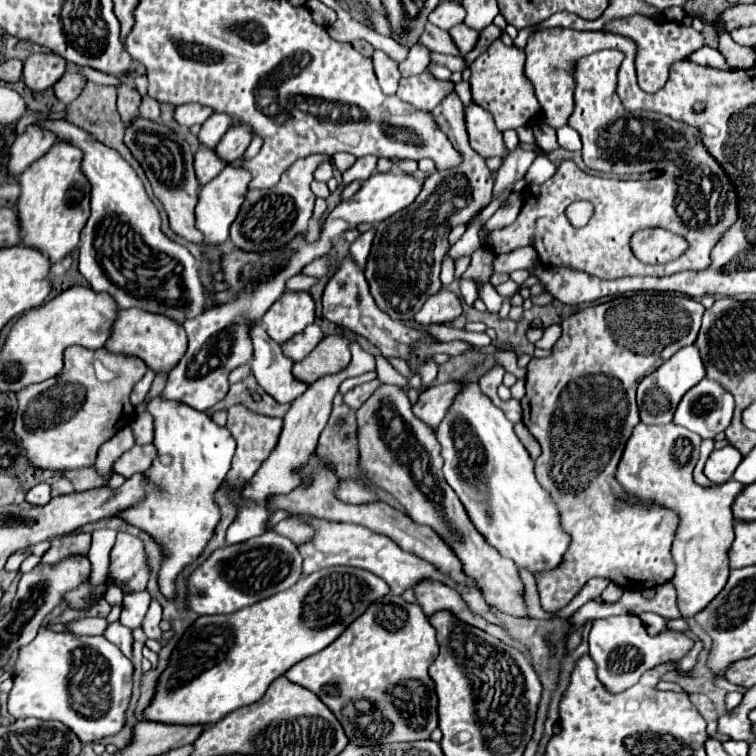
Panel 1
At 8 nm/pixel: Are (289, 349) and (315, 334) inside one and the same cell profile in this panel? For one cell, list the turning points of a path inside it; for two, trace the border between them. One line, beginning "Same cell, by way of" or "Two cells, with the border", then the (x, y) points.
Same cell, by way of (302, 344)

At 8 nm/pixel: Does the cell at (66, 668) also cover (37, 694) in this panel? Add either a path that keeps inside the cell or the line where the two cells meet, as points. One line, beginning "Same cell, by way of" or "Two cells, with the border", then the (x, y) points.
Same cell, by way of (50, 678)

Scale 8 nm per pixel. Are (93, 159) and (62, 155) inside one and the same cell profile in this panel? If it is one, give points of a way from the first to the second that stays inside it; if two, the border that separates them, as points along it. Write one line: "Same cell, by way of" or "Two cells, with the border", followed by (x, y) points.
Two cells, with the border (56, 142), (67, 143), (67, 145), (75, 146), (75, 149), (80, 149), (83, 152), (81, 171), (83, 177), (87, 178), (91, 186), (90, 214)

